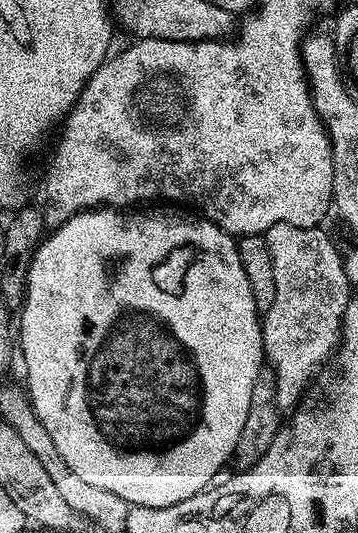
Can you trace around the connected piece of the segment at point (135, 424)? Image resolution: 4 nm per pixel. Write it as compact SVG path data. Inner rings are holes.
M103 206L90 211L79 211L74 217L61 223L41 242L32 255L32 264L28 270L28 289L24 293L22 310L19 312L21 315L20 331L18 327L18 351L19 354L20 351L24 354L24 371L28 374L26 392L28 398L32 400L32 408L38 421L50 433L50 438L54 441L54 446L58 448L62 461L66 461L66 465L70 465L70 469L74 469L74 473L78 473L78 477L82 477L82 481L86 481L86 485L94 485L98 489L110 489L110 493L118 493L118 497L122 497L133 507L169 507L170 505L178 505L178 501L186 501L190 497L194 497L200 491L209 490L217 478L215 475L233 458L238 439L242 434L242 423L246 421L246 415L249 412L250 393L253 392L257 378L262 374L263 367L260 366L265 366L266 363L264 333L262 315L254 305L254 293L250 293L250 280L246 278L246 269L242 269L242 257L238 257L237 240L233 236L203 217L187 219L184 215L155 215L152 211L140 210L144 209L127 211Z

